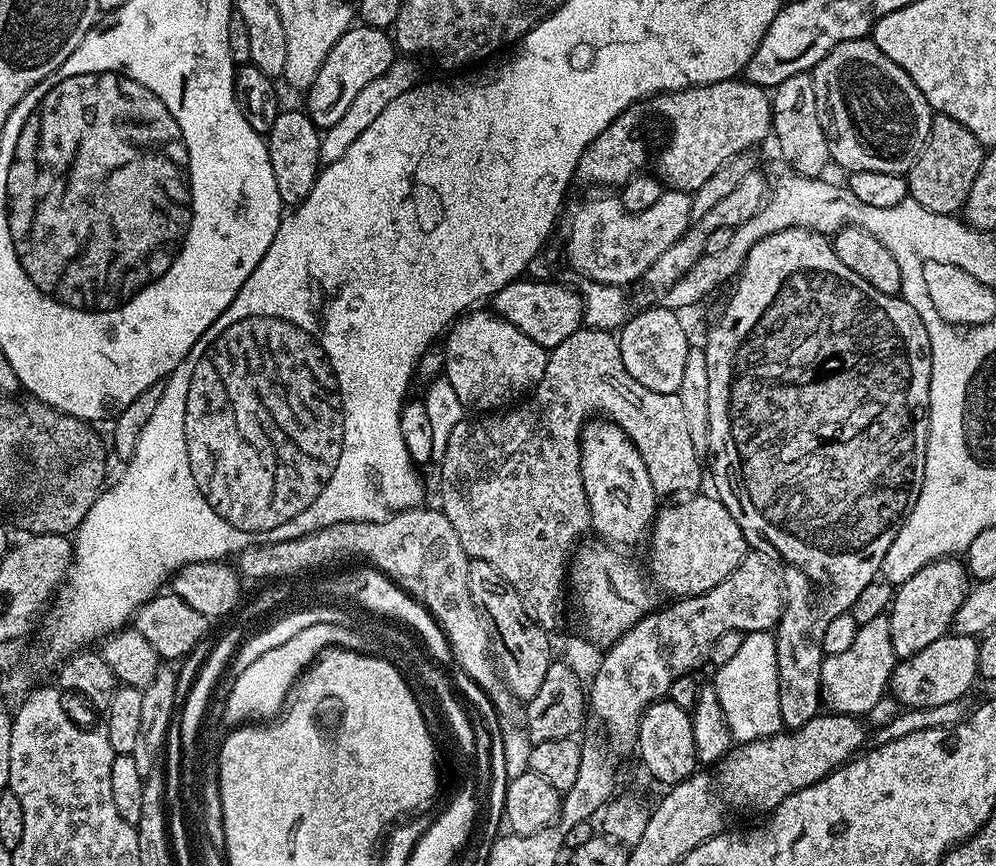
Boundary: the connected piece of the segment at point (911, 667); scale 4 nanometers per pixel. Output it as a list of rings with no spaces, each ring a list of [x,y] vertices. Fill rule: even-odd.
[[[949,634],[930,642],[913,656],[905,656],[893,667],[890,679],[890,692],[904,703],[908,710],[918,708],[940,708],[943,704],[952,704],[968,692],[972,679],[977,679],[977,645],[960,642],[955,634]]]

